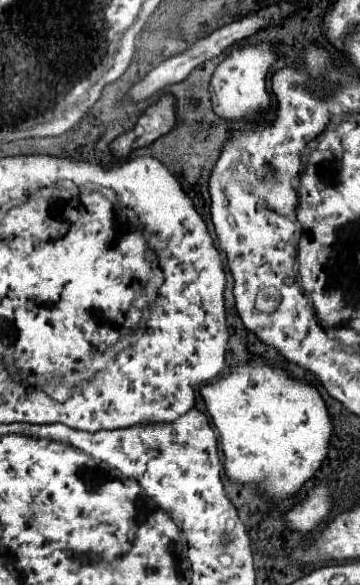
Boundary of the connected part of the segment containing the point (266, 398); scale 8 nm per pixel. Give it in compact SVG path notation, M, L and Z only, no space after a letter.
M263 360L237 366L229 376L203 386L201 394L219 430L225 474L239 484L261 484L273 502L293 496L327 456L333 426L317 388L269 368Z

